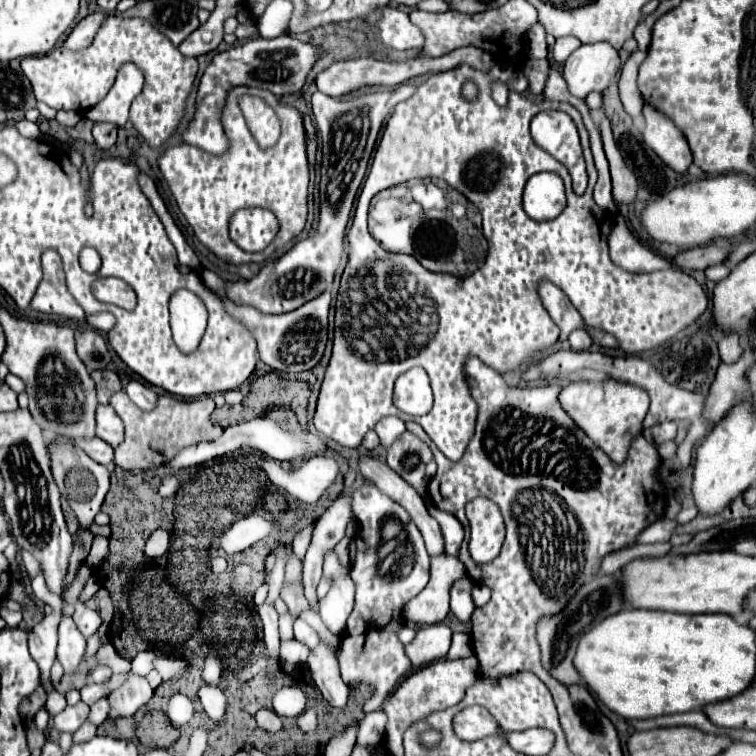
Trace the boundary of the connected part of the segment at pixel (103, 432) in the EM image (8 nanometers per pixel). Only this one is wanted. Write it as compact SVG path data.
M98 406L96 410L96 436L108 442L112 448L124 440L124 426L120 416L110 406Z

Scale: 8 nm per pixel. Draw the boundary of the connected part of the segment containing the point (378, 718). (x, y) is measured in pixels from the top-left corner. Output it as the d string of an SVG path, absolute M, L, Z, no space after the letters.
M382 710L370 712L364 716L364 720L360 722L360 732L358 732L358 744L360 746L376 746L382 740L384 734L384 724L386 724L386 716Z

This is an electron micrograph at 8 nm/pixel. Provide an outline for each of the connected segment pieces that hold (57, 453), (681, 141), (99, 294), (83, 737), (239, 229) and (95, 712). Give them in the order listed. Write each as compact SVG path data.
M50 442L48 452L52 456L52 460L50 460L52 476L54 476L60 492L62 492L62 496L68 500L70 508L76 512L80 528L90 526L94 522L94 516L100 512L104 496L106 496L106 492L110 488L110 472L106 470L106 466L94 462L80 448L74 448L72 444Z
M644 104L646 128L642 132L644 142L676 172L684 174L692 164L692 152L686 138L678 132L678 126L662 112Z
M96 278L92 292L100 302L116 304L124 310L132 310L136 306L136 292L120 278Z
M86 720L82 726L74 733L74 743L82 743L91 740L97 734L97 727Z
M244 208L230 218L230 238L246 252L262 252L278 234L278 218L264 208Z
M101 699L90 706L88 720L96 726L106 721L110 705L108 699Z

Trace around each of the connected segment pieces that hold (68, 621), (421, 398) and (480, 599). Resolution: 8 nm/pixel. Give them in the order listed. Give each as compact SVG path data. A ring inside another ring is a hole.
M62 618L58 626L58 660L66 674L76 674L86 652L86 640L74 626L72 618Z
M410 368L394 384L394 404L406 414L426 414L432 406L432 390L422 368Z
M474 584L472 588L472 600L476 606L484 606L490 598L490 590L484 586L484 584Z

